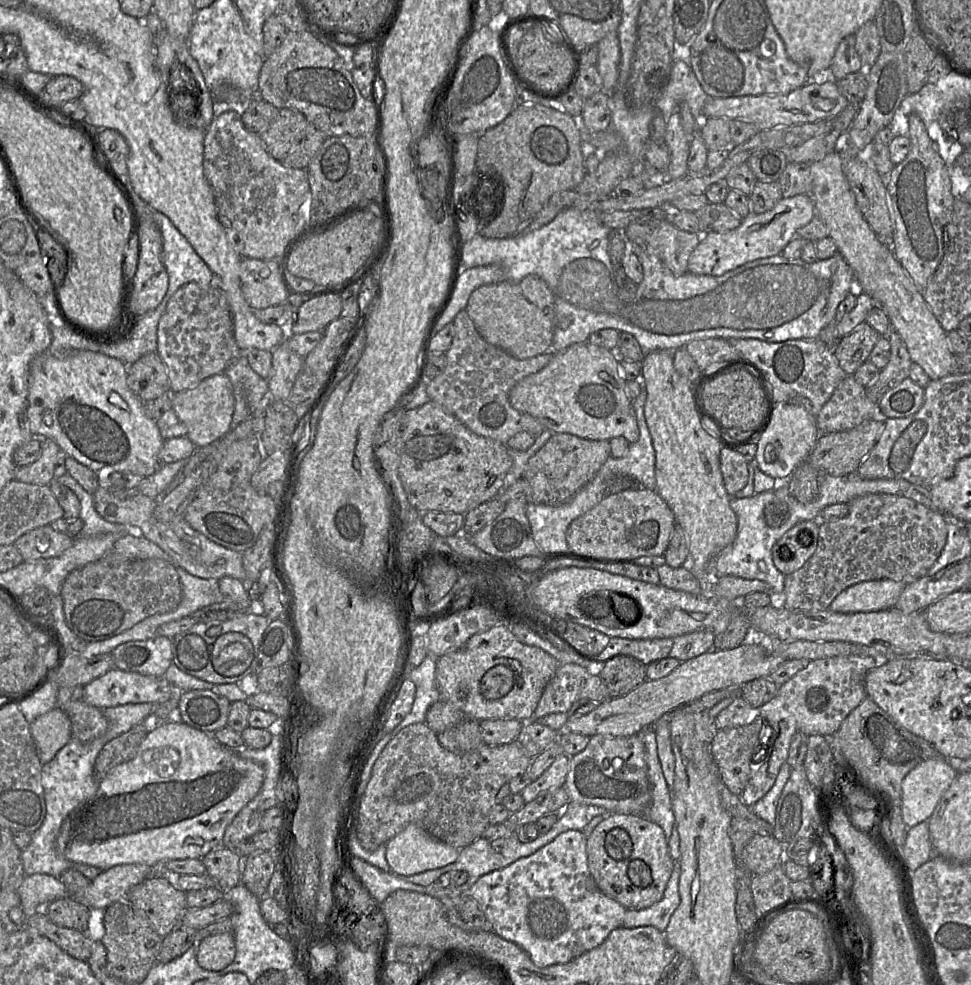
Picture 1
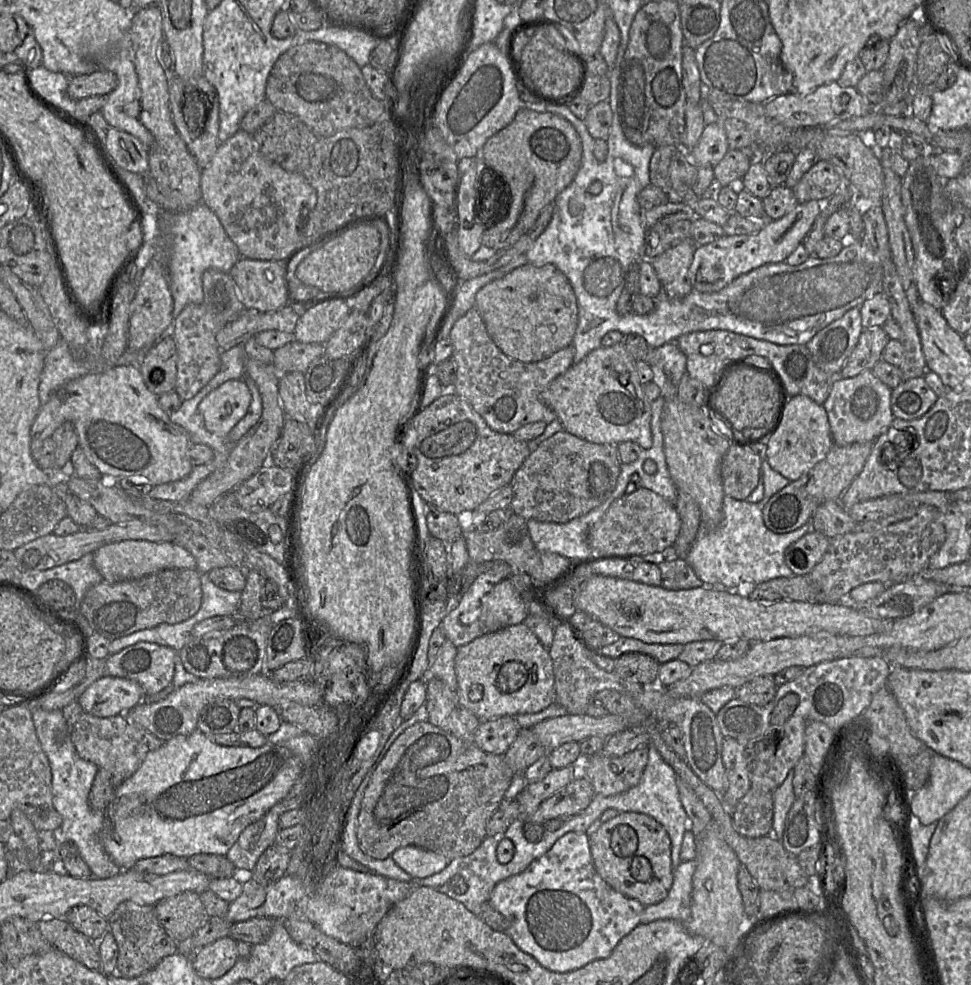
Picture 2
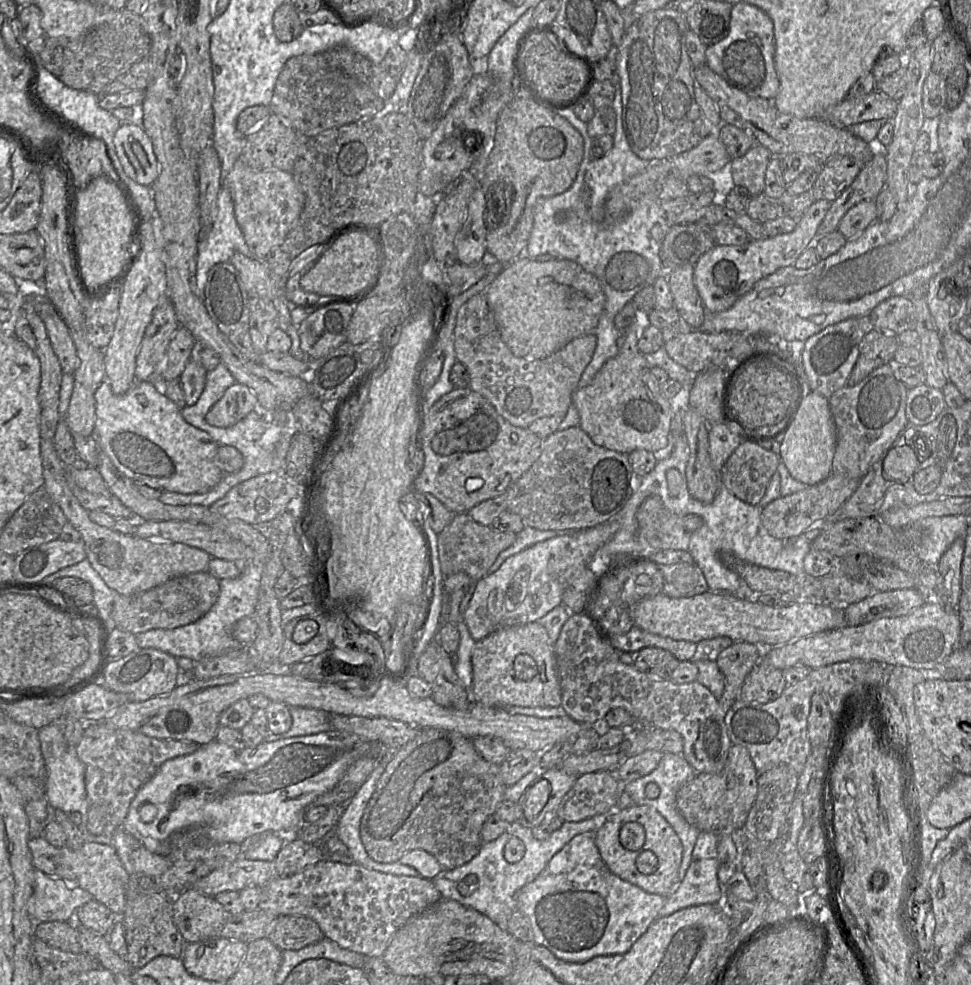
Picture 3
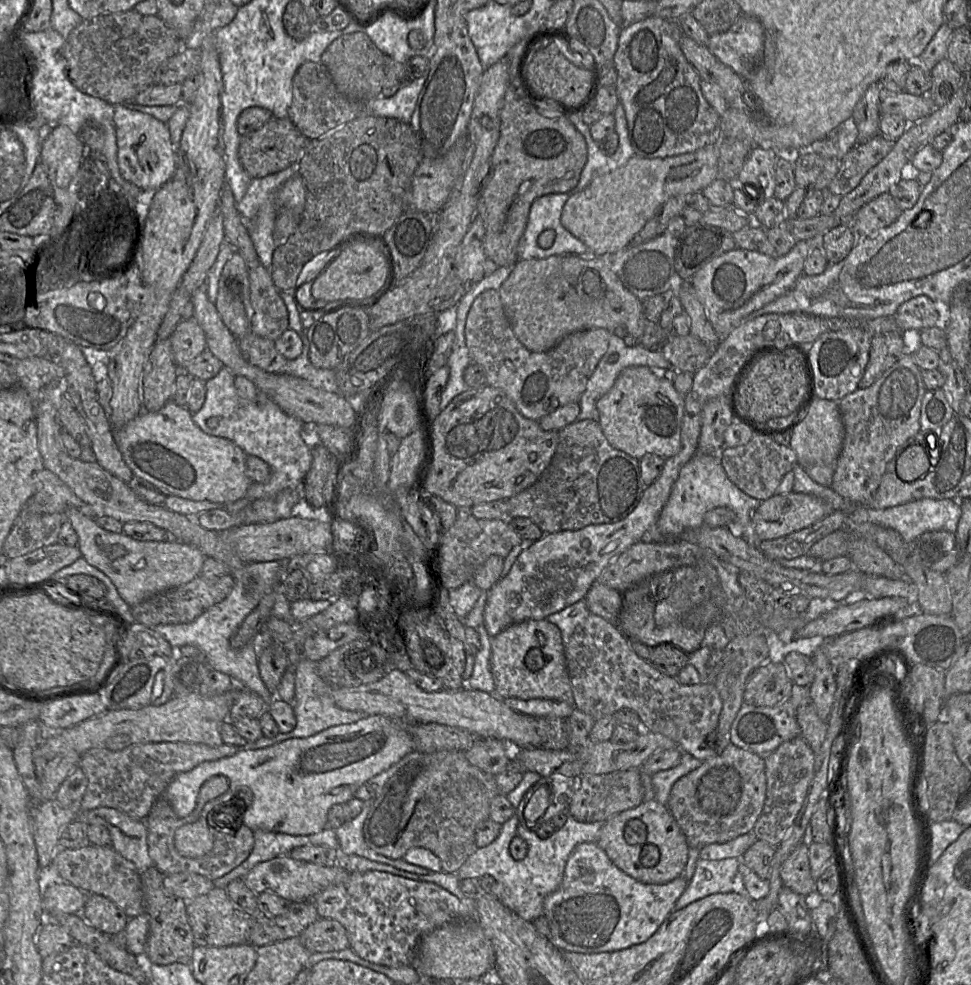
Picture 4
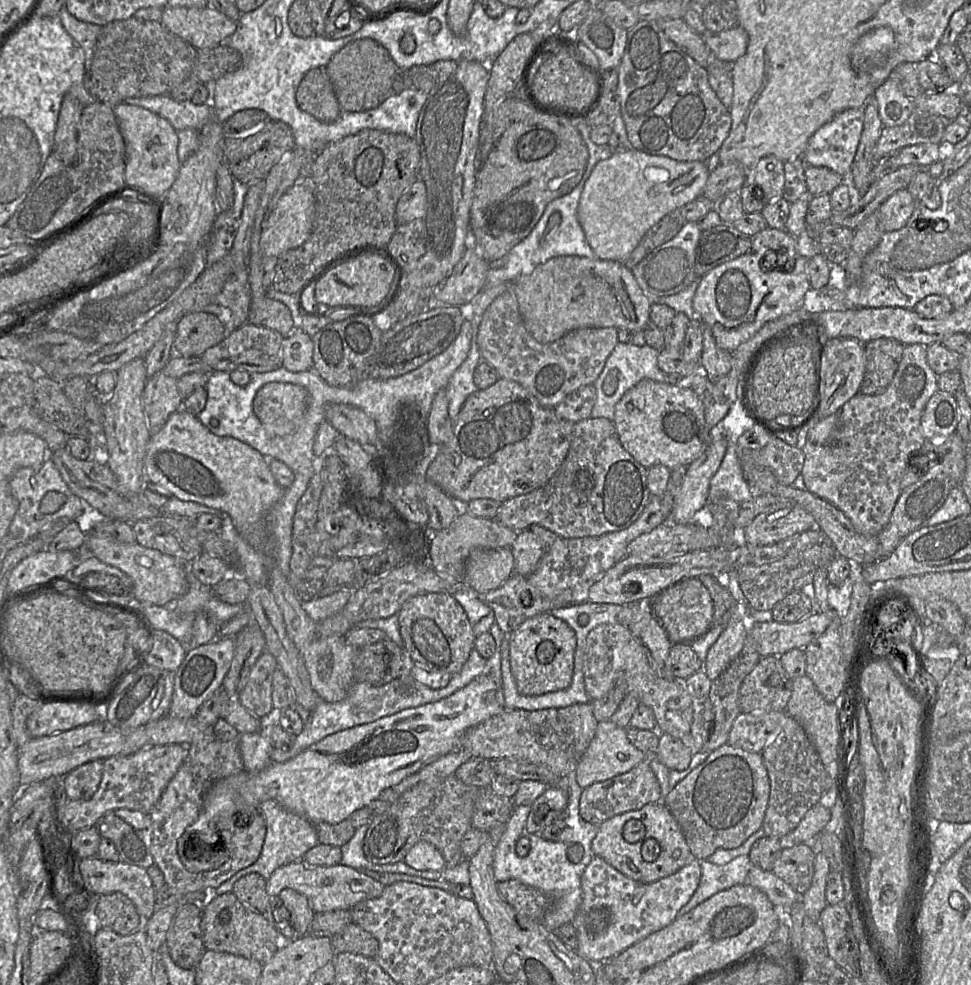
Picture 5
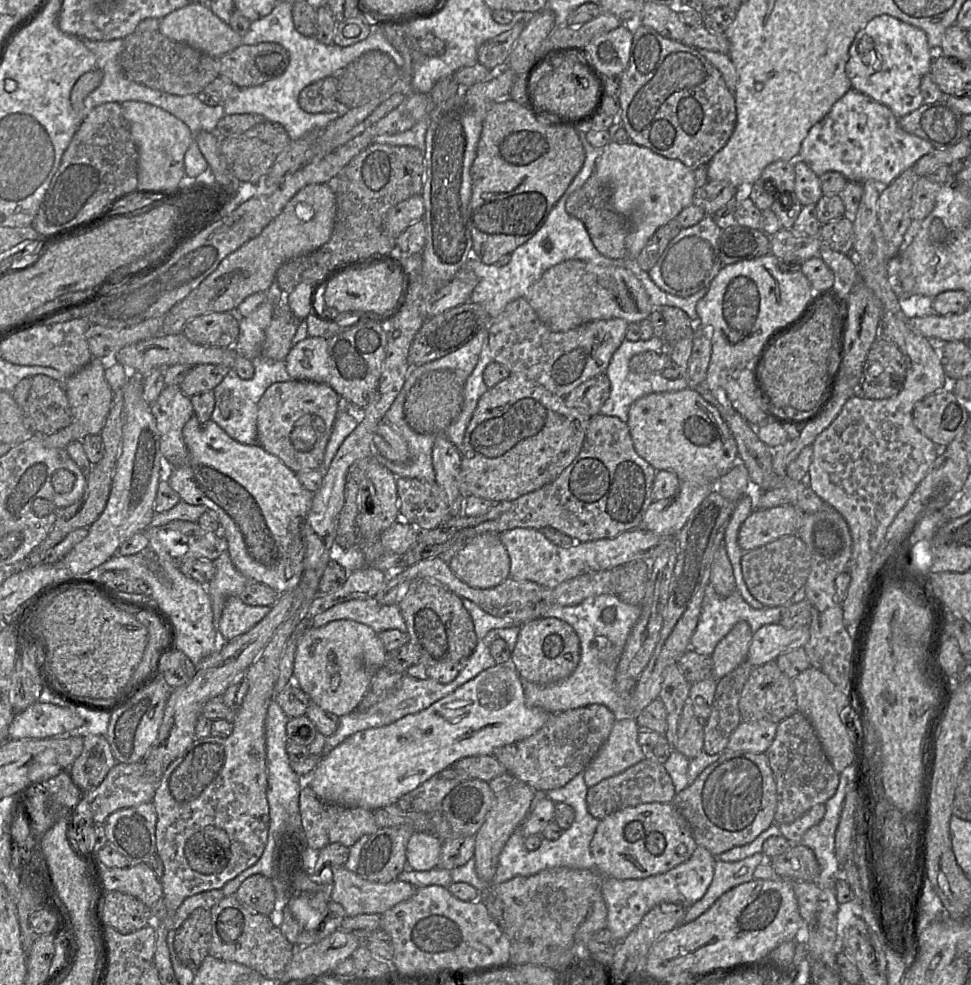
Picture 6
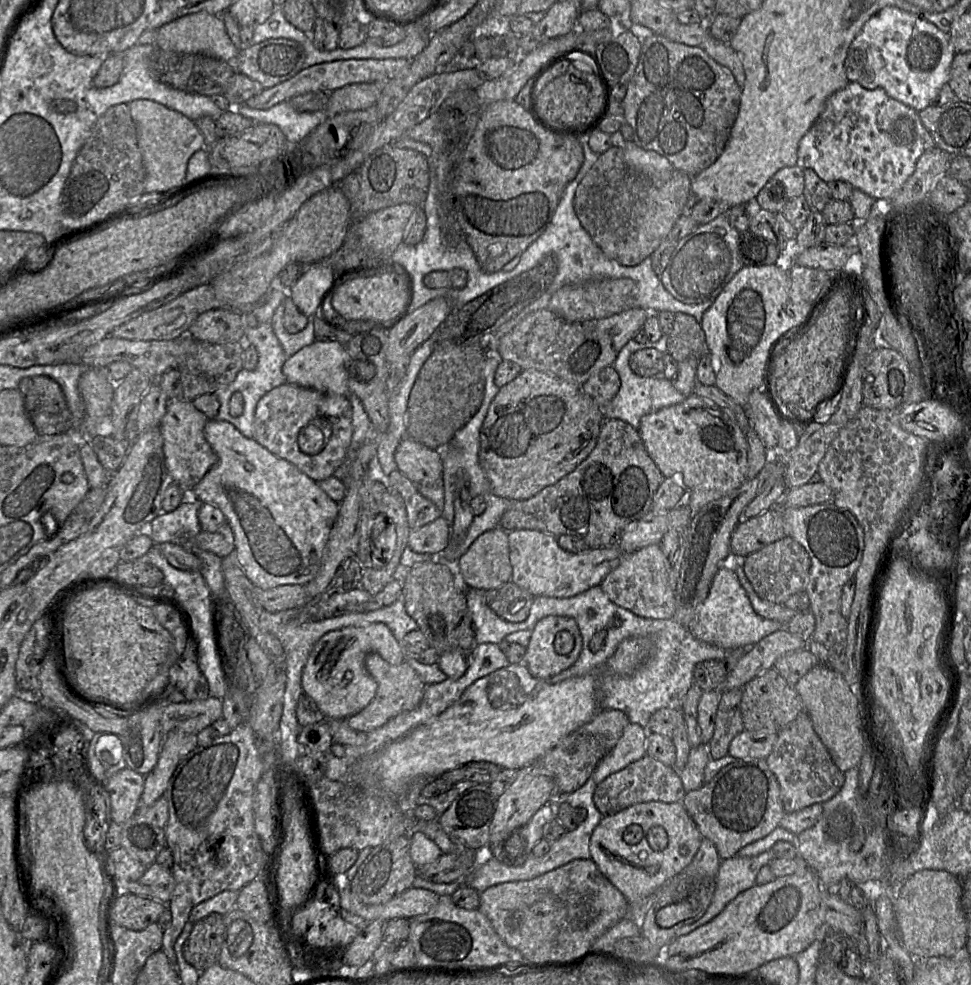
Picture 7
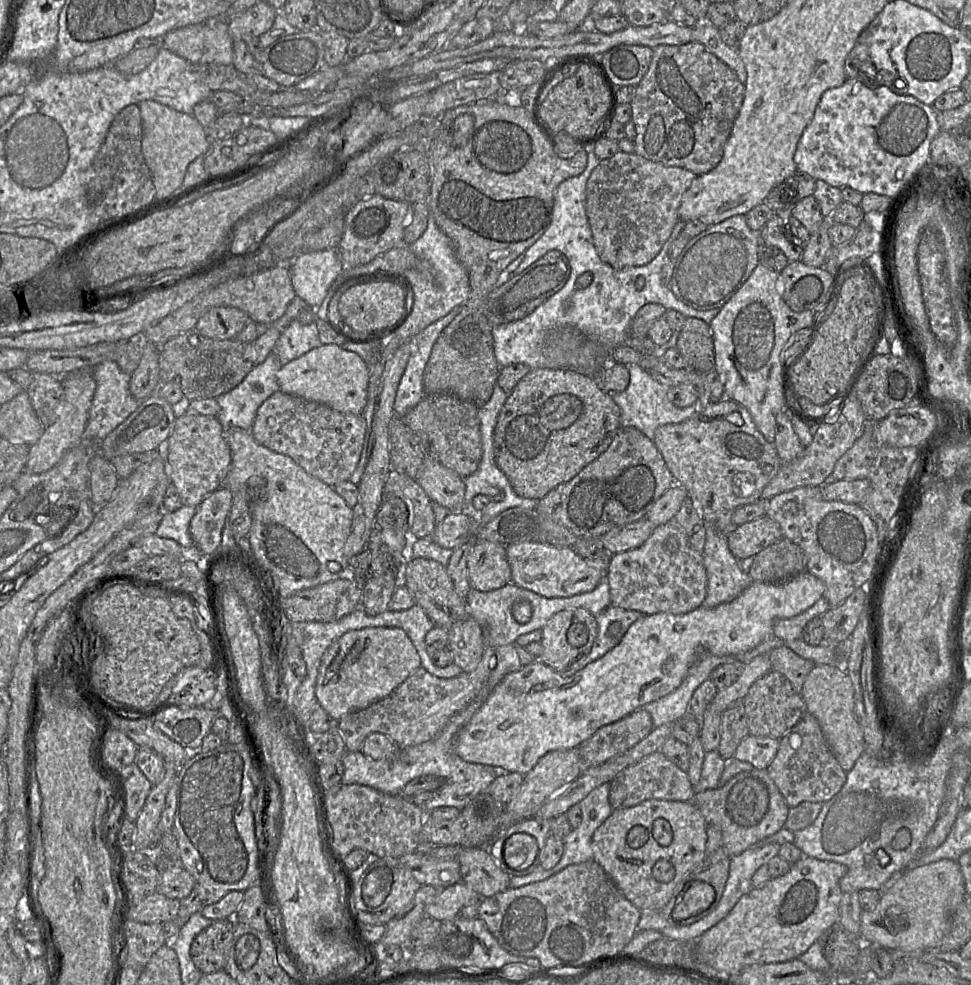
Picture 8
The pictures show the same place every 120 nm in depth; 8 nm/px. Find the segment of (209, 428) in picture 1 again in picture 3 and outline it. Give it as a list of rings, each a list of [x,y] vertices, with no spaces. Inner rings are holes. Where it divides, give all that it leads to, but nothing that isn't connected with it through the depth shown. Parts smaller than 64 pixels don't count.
[[[235,381],[208,411],[205,419],[216,427],[229,427],[252,412],[258,404],[256,394],[248,386]]]

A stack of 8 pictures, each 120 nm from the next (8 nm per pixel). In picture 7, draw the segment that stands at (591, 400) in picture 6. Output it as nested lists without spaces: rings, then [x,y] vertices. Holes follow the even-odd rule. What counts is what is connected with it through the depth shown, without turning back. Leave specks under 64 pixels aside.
[[[611,365],[591,376],[581,387],[603,409],[618,393],[621,382]]]

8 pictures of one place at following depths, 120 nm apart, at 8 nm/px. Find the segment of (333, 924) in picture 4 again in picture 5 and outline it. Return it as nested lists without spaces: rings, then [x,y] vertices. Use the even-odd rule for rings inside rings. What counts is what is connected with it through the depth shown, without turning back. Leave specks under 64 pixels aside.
[[[353,922],[331,937],[331,944],[335,954],[348,952],[374,958],[379,951],[378,940]]]

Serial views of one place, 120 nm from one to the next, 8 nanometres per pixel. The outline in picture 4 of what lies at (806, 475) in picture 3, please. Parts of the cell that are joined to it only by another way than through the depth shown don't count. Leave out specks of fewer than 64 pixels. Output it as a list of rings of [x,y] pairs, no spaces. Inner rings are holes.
[[[812,393],[789,431],[791,431],[789,447],[796,453],[798,465],[814,482],[829,487],[845,437],[838,402],[821,399]]]

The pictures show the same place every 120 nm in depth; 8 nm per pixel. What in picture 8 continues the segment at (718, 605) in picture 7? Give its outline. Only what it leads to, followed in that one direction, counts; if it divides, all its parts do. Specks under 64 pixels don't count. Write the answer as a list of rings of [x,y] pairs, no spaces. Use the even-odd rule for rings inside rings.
[[[707,524],[706,541],[702,552],[707,573],[707,593],[702,603],[704,608],[714,608],[737,598],[753,580],[742,571],[739,561],[727,545],[727,534],[714,524]]]

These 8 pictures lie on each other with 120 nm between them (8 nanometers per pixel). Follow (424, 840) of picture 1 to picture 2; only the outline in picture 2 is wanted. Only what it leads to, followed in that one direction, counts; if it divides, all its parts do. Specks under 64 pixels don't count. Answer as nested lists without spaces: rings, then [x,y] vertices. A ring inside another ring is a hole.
[[[409,845],[392,854],[396,864],[413,878],[426,878],[442,871],[450,862],[442,854]]]

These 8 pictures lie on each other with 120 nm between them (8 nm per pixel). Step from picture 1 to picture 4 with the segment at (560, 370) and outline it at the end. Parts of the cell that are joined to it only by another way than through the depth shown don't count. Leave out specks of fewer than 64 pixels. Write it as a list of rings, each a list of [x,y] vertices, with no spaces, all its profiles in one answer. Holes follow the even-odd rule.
[[[646,366],[623,369],[613,387],[597,401],[596,407],[600,427],[613,448],[636,459],[648,453],[667,459],[679,452],[684,396],[676,391],[671,381],[658,376],[656,370]]]

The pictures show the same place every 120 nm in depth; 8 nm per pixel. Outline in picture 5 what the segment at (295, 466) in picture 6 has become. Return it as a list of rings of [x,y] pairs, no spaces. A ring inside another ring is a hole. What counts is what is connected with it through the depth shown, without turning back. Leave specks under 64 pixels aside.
[[[270,382],[256,394],[253,411],[267,429],[278,434],[293,431],[308,406],[308,392],[299,385]]]

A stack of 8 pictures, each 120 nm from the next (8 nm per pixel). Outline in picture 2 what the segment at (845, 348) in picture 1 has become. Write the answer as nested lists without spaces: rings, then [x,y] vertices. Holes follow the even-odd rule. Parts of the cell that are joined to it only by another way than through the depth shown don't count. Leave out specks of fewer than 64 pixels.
[[[882,327],[864,329],[840,371],[841,378],[852,378],[871,370],[881,360],[882,351],[889,340]]]

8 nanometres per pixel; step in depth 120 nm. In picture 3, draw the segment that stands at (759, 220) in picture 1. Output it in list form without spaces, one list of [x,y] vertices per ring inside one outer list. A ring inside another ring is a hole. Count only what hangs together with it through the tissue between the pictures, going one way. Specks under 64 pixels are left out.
[[[825,199],[815,201],[798,218],[797,226],[790,233],[752,239],[744,245],[715,245],[703,254],[694,266],[693,281],[706,311],[718,313],[727,310],[760,279],[780,268],[794,266],[802,252],[817,239],[817,229],[831,204]]]

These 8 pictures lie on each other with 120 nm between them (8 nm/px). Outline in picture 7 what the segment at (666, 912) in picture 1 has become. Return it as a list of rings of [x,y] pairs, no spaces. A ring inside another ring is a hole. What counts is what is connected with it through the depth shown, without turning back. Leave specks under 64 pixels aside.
[[[770,849],[757,856],[723,859],[715,876],[716,886],[709,907],[697,921],[678,930],[676,937],[687,935],[710,922],[737,895],[756,885],[759,870],[768,865],[773,858],[774,854]]]

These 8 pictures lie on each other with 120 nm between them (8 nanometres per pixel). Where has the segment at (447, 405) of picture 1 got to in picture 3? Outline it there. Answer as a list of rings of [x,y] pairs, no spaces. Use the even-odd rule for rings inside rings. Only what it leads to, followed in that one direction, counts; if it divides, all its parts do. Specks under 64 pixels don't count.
[[[484,293],[475,294],[459,308],[454,329],[456,358],[468,370],[468,387],[485,397],[510,424],[520,428],[527,428],[542,417],[565,415],[596,344],[595,334],[589,333],[543,359],[517,357],[503,342]]]

